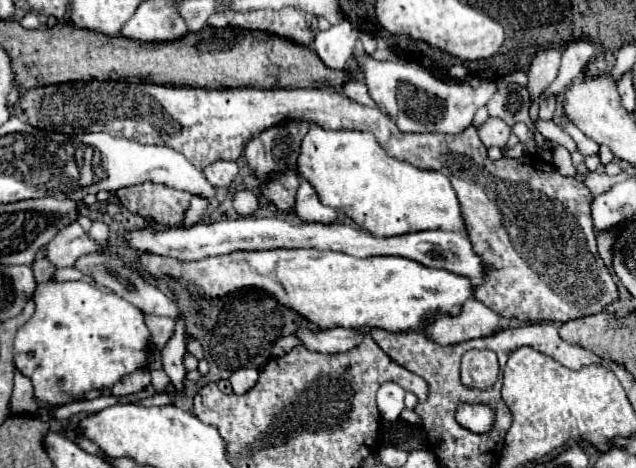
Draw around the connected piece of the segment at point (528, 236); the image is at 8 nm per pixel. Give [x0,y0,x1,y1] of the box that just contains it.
[20,81,618,323]

